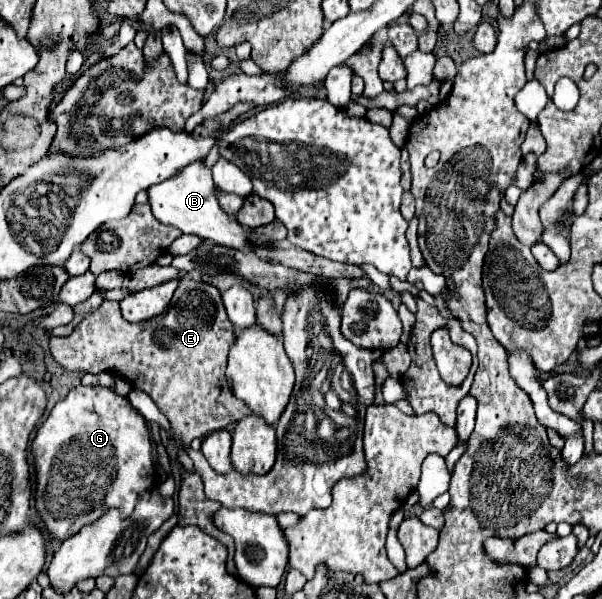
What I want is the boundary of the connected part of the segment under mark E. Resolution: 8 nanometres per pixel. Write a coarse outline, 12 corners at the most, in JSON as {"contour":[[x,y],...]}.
{"contour":[[217,287],[127,323],[105,300],[69,337],[69,371],[115,369],[193,439],[251,411],[225,377],[235,333]]}

